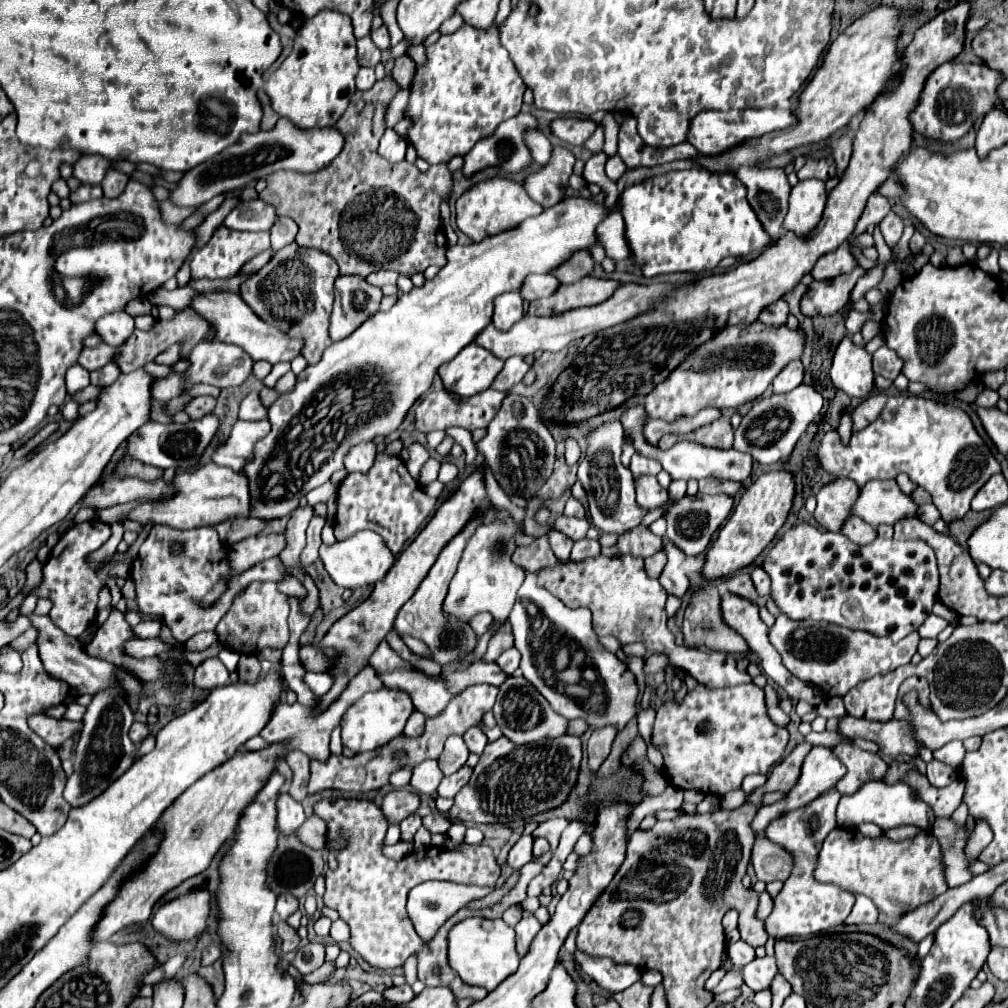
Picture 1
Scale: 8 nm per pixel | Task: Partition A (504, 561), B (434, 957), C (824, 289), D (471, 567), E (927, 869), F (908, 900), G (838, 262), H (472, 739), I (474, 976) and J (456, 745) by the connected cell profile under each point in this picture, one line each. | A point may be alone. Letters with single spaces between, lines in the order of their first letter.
A D
B
C
E F
G
H
I
J

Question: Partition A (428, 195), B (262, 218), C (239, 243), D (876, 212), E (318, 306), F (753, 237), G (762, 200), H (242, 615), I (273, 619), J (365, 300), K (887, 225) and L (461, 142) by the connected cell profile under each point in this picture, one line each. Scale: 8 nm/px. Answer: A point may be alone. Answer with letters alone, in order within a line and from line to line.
A
B
C
D
E
F
G
H I
J
K
L

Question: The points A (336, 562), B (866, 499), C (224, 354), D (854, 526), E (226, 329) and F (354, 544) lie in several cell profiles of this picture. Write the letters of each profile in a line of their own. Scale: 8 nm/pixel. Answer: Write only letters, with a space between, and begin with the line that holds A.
A F
B
C
D
E

